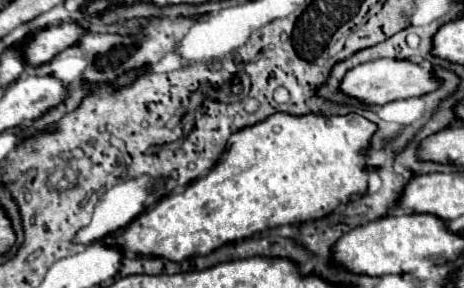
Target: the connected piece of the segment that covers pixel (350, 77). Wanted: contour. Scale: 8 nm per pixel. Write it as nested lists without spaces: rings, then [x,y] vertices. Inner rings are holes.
[[[378,59],[372,63],[364,63],[360,67],[354,67],[352,71],[346,73],[340,89],[356,97],[368,105],[384,105],[396,99],[408,99],[408,97],[420,97],[426,93],[432,93],[440,87],[442,79],[432,69],[424,69],[422,65],[408,61],[408,59]]]

